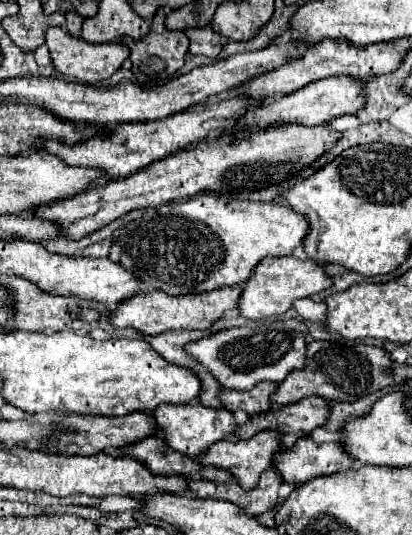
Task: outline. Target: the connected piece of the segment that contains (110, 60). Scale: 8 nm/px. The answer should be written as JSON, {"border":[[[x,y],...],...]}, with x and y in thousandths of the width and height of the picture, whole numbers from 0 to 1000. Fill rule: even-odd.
{"border":[[[117,52],[112,86],[121,93],[126,120],[146,138],[180,146],[184,153],[204,153],[204,157],[223,157],[223,153],[267,146],[296,123],[296,116],[311,108],[311,97],[316,97],[296,82],[218,82],[199,71],[175,71],[170,64],[160,64],[155,52]]]}

